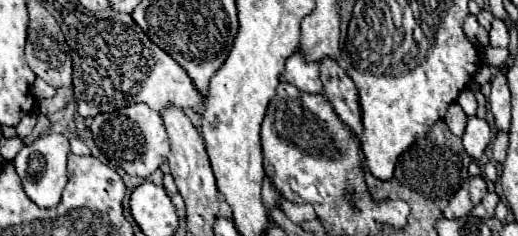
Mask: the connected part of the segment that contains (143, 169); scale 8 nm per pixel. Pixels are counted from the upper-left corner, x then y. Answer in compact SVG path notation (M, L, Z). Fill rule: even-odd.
M144 103L118 109L116 113L100 113L92 119L90 129L94 135L96 147L108 159L108 163L122 169L128 175L140 175L140 177L152 175L166 161L170 153L168 135L160 113L156 113Z

